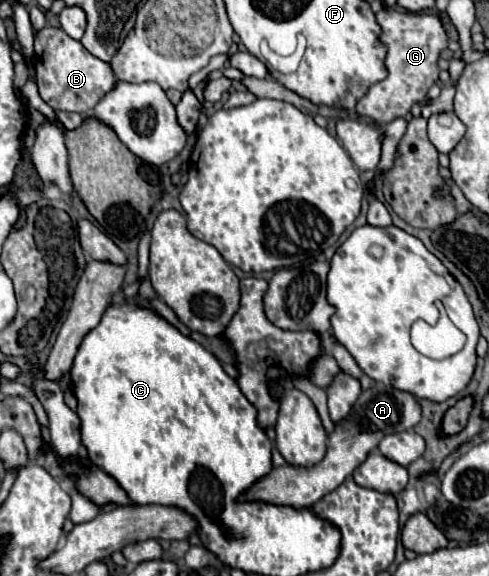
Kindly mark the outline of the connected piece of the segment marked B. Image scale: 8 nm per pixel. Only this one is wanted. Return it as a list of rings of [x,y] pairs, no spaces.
[[[44,27],[34,37],[34,65],[36,65],[36,83],[42,99],[52,109],[90,113],[92,107],[116,85],[112,67],[94,55],[90,55],[80,41],[68,37],[62,29]]]

